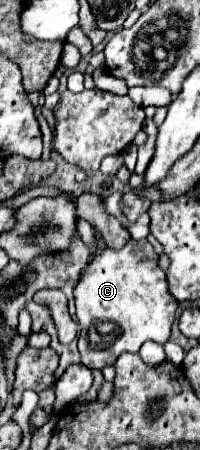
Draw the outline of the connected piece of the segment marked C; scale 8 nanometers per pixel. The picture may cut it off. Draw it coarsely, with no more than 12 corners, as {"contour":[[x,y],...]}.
{"contour":[[146,239],[106,249],[74,289],[82,363],[104,369],[178,309]]}

